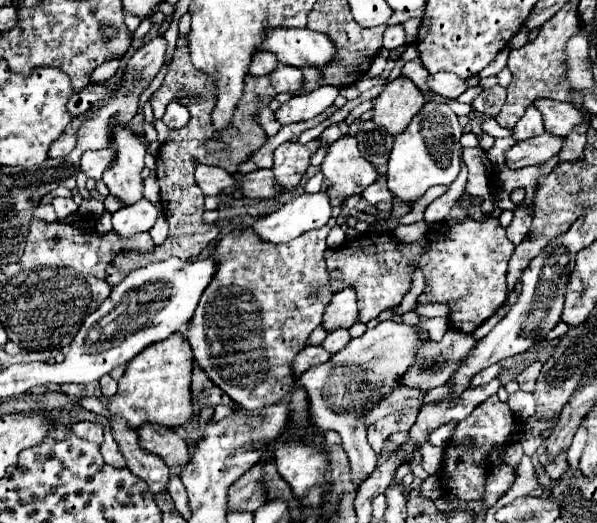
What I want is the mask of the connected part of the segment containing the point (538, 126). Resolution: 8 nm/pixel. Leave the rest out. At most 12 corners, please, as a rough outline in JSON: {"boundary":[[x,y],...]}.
{"boundary":[[537,106],[525,110],[515,124],[517,140],[543,134],[543,116]]}

